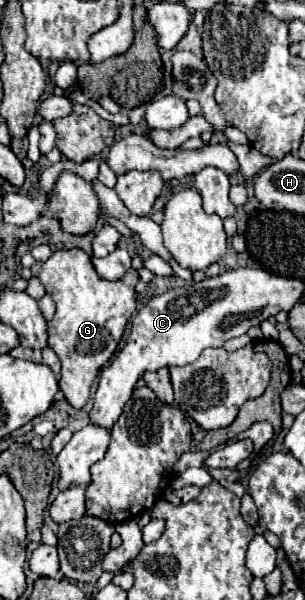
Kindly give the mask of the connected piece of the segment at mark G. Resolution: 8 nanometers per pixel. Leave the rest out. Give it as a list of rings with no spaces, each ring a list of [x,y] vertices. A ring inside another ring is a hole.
[[[81,248],[57,250],[47,262],[37,262],[31,270],[33,276],[45,284],[45,290],[57,304],[57,312],[47,326],[47,344],[57,352],[61,360],[59,388],[65,400],[79,410],[87,404],[89,388],[95,376],[117,350],[121,334],[125,332],[125,326],[135,312],[135,286],[139,282],[137,270],[131,268],[123,278],[115,282],[103,280],[97,276],[89,254]]]

